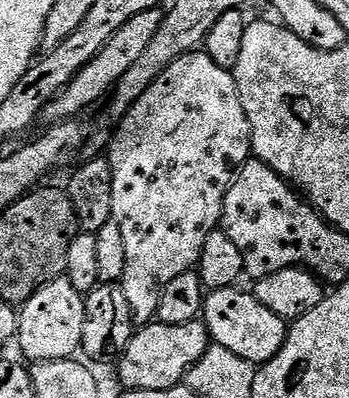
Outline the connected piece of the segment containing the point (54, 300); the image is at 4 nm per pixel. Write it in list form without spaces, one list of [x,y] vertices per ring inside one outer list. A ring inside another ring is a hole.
[[[64,274],[49,280],[21,305],[16,348],[27,361],[68,360],[79,355],[84,338],[86,297]]]

